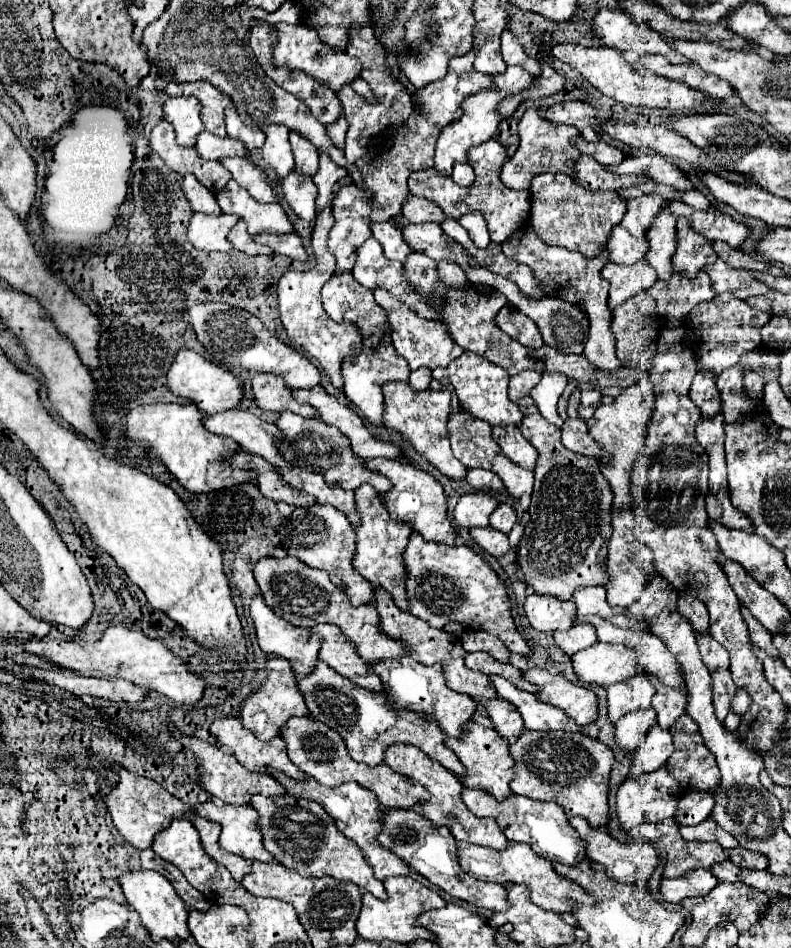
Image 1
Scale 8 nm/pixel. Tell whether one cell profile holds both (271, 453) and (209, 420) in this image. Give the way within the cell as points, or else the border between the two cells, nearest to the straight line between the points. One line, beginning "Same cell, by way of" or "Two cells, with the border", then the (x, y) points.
Same cell, by way of (242, 434)

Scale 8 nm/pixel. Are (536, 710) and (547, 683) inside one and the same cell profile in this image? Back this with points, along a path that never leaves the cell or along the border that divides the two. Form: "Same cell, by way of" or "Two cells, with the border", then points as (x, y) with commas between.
Two cells, with the border (535, 692), (536, 697), (540, 701), (561, 709), (570, 719), (574, 720), (576, 725), (583, 726)

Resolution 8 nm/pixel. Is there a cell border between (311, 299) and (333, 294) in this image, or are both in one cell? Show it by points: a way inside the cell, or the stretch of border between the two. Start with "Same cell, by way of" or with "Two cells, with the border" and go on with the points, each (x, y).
Two cells, with the border (333, 276), (321, 290), (325, 312), (327, 316), (330, 316), (338, 323), (355, 323), (362, 334), (363, 340)

